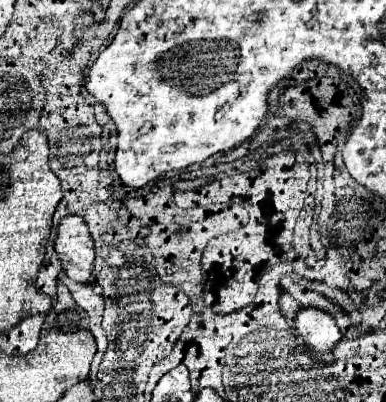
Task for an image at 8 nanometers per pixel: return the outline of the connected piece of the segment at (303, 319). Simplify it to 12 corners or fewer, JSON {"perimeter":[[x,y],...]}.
{"perimeter":[[300,309],[294,325],[314,355],[342,339],[334,317]]}

